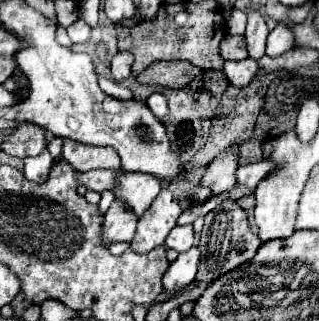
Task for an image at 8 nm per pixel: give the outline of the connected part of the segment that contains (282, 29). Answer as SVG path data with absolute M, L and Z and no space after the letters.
M277 23L275 29L267 37L267 55L269 57L279 57L287 49L291 49L293 45L295 45L295 39L293 39L291 29L287 25L283 25L283 23Z

